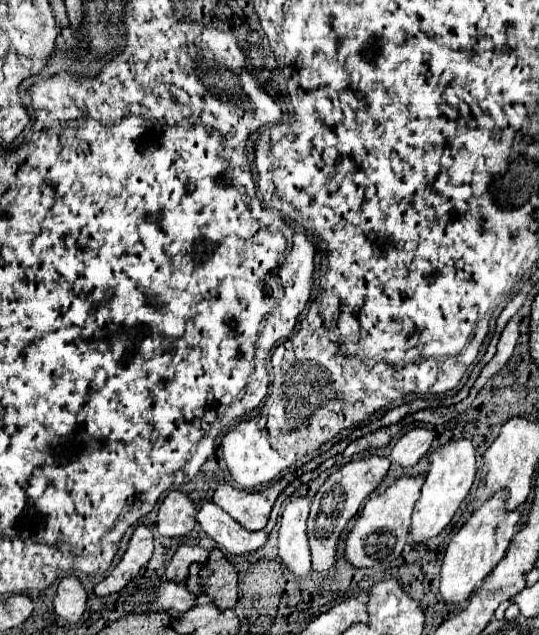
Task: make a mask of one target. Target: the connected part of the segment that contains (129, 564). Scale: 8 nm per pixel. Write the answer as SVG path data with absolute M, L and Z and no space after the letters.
M139 525L119 565L109 573L109 577L105 577L101 583L95 585L95 595L107 597L121 591L139 573L139 569L151 559L151 553L153 553L153 533L149 531L149 527Z

